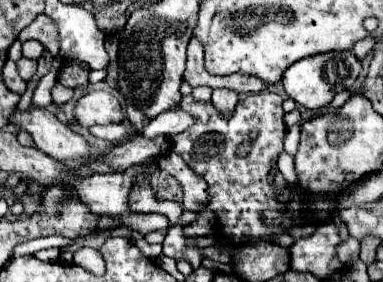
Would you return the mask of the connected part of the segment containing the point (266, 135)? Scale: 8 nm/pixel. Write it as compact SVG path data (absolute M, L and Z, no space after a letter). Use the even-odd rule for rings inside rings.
M259 92L237 102L233 116L223 118L211 102L199 102L193 96L183 96L181 108L197 116L195 124L173 136L173 152L179 154L185 164L207 182L209 204L215 212L215 232L219 238L231 244L245 240L273 240L277 232L267 228L265 212L273 210L281 192L273 188L277 174L277 156L283 150L285 124L283 124L283 98L275 92ZM257 128L259 136L253 140L253 150L245 158L237 158L235 150L243 140L249 140L249 130Z

